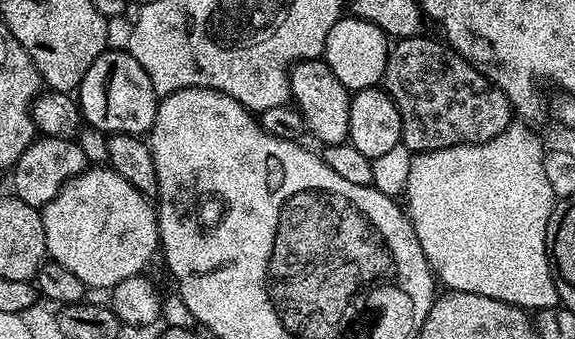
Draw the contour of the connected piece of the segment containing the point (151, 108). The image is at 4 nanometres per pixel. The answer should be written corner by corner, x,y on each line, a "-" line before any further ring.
107,48
88,67
84,79
78,84
76,100
87,126
99,129
105,135
127,133
133,137
149,134
154,125
160,100
159,94
152,87
152,79
136,63
134,56
125,48

